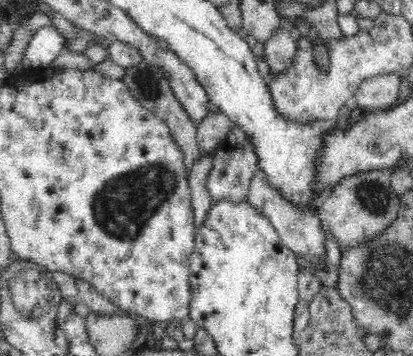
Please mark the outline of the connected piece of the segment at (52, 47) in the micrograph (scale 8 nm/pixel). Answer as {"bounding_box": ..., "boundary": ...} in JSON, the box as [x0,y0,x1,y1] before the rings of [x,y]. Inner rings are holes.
{"bounding_box":[22,25,65,68],"boundary":[[[43,25],[41,29],[37,29],[33,39],[25,50],[25,62],[22,66],[30,66],[37,68],[50,68],[50,64],[61,53],[61,49],[65,47],[65,37],[57,31],[57,27],[51,25]]]}

